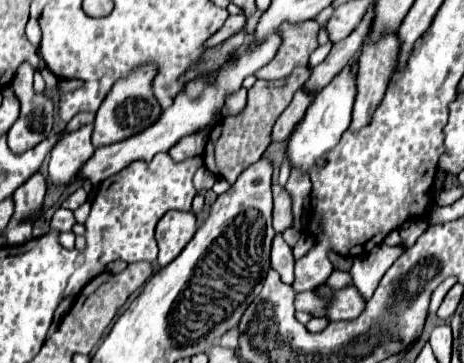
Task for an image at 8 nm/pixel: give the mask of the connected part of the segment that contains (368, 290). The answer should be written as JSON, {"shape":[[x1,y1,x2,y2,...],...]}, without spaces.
{"shape":[[381,244,377,248,373,248,373,252,369,252,365,258,353,258,351,276,353,276,355,288,359,290,359,294,363,296,365,302,369,302,379,280,383,278,387,268,397,260,401,250,405,250,405,248,403,246,393,248,393,246]]}

